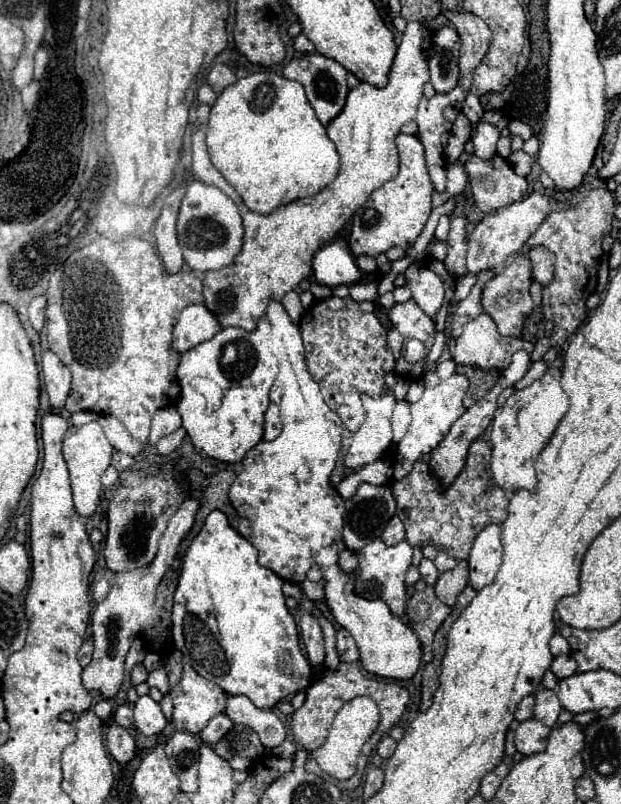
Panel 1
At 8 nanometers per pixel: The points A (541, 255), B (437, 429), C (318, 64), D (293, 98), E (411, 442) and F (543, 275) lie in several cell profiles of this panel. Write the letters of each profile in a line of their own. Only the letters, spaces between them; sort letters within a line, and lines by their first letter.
A F
B E
C
D

